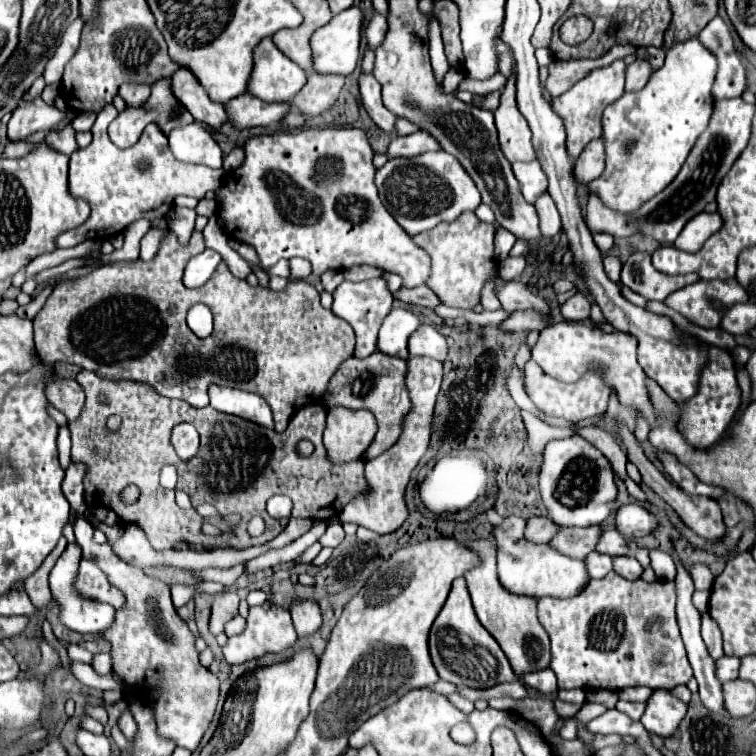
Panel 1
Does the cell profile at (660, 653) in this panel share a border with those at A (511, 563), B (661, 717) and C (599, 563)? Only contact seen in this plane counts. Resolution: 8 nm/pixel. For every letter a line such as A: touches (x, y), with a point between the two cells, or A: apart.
A: touches (565, 597)
B: touches (662, 688)
C: touches (602, 577)

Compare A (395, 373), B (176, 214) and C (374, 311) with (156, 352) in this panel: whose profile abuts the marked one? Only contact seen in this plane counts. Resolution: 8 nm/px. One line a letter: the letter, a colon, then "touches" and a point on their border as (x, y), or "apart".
A: touches (333, 375)
B: touches (177, 238)
C: touches (349, 325)

